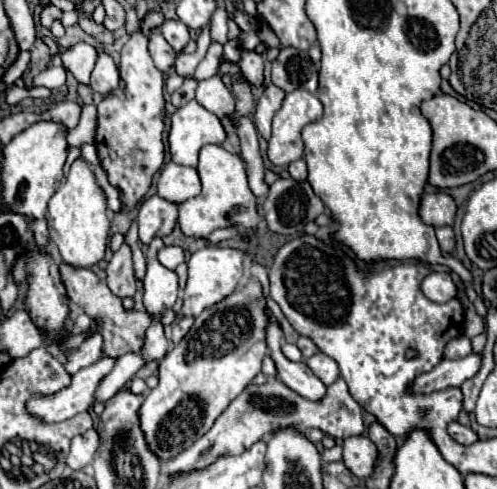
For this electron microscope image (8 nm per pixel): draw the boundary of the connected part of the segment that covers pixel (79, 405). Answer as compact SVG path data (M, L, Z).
M103 357L93 367L83 367L73 373L69 387L63 387L53 395L31 395L25 409L43 423L59 423L81 411L89 411L93 405L95 387L113 369L113 365L115 359Z

